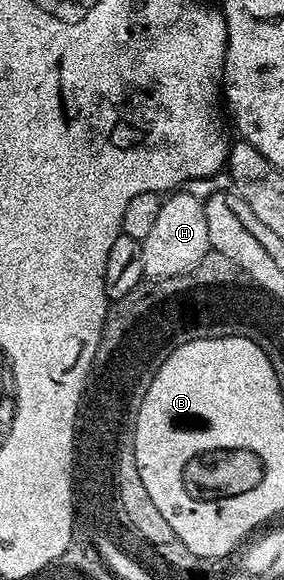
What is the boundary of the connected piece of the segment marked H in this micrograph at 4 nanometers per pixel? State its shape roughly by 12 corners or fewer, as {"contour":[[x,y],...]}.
{"contour":[[177,190],[141,241],[145,280],[187,276],[210,252],[202,199]]}

